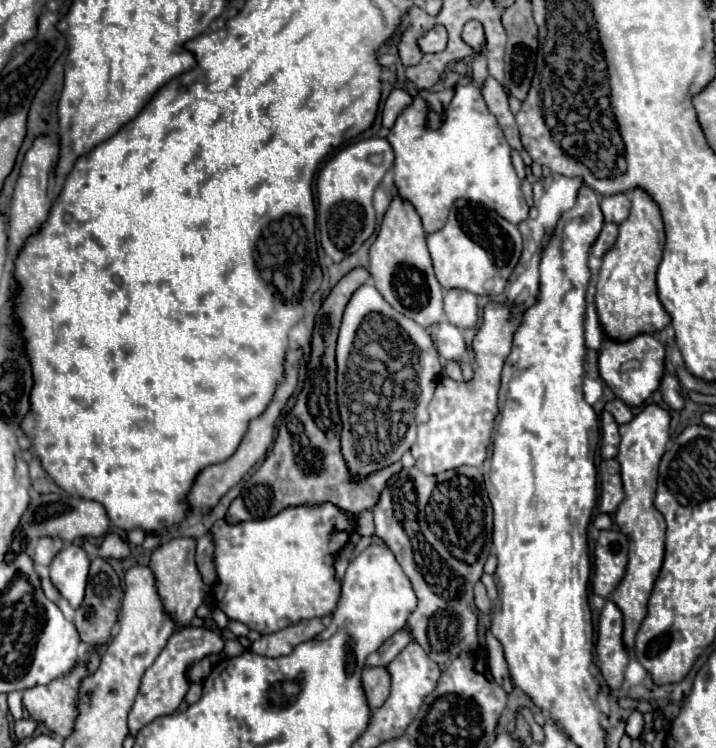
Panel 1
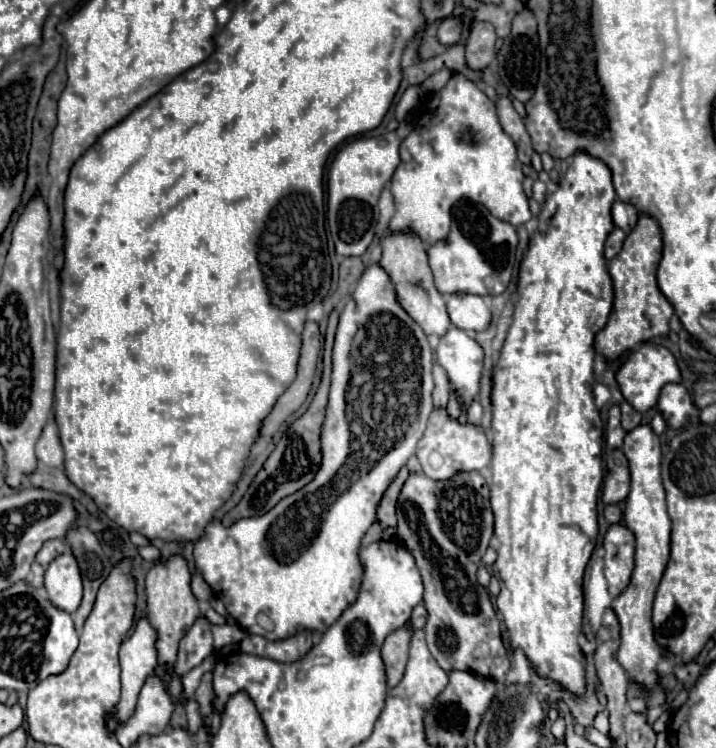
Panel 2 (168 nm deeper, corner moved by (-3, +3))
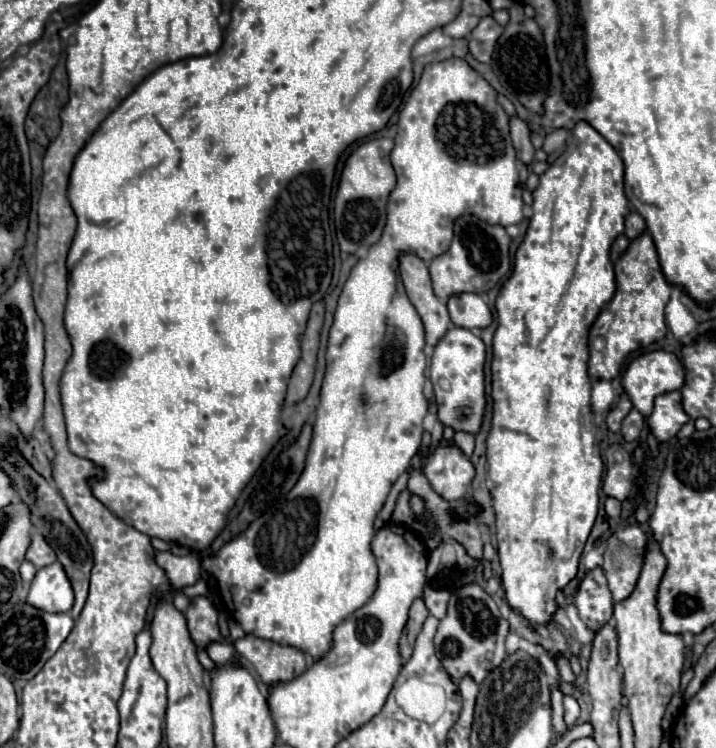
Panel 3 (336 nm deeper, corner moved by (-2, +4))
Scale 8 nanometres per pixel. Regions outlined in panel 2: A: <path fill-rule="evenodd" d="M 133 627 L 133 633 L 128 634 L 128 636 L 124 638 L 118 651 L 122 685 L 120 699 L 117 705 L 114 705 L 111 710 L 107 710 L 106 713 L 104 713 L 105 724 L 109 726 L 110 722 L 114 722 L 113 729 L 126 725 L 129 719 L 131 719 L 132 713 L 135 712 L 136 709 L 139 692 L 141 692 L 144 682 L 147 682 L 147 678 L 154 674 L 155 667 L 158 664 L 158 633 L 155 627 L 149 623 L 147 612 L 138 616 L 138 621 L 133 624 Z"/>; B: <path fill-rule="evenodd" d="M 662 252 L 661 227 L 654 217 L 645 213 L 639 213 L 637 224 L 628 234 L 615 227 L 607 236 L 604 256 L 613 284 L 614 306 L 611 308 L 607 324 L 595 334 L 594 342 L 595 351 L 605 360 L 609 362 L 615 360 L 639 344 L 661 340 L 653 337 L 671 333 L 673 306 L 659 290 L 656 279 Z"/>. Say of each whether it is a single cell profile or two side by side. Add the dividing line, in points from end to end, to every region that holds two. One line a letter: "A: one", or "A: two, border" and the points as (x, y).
A: one
B: two, border (626, 234), (619, 250), (607, 261)

